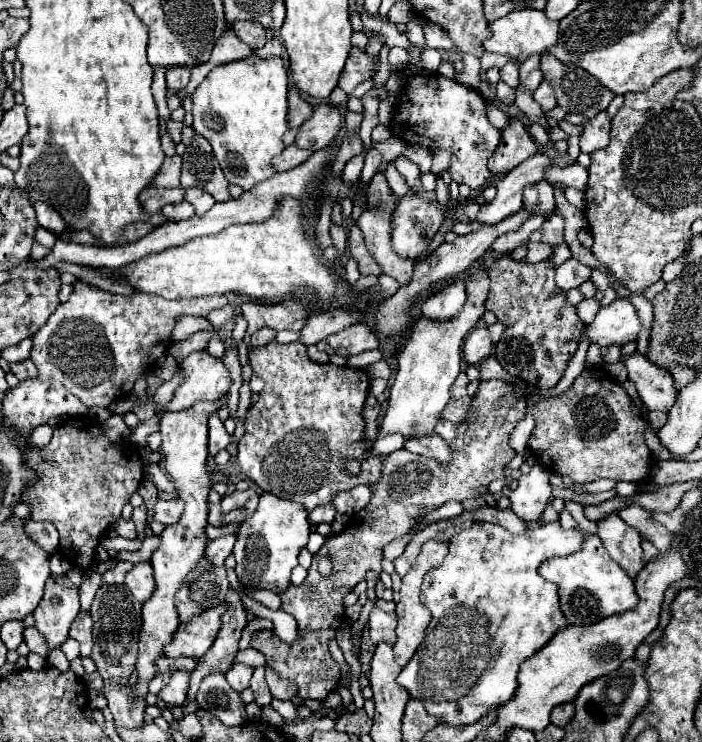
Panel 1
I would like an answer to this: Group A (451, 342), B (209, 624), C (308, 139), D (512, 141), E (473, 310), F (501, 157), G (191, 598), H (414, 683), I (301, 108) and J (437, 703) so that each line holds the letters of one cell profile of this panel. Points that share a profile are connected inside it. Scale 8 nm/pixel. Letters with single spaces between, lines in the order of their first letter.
A E
B
C
D F
G
H J
I

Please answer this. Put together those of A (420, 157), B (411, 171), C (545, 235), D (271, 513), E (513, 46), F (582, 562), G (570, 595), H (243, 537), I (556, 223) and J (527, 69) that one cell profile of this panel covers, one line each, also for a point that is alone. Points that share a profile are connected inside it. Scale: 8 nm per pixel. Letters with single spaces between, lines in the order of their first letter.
A
B
C I
D H
E
F G
J

